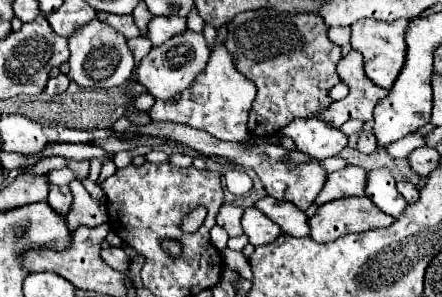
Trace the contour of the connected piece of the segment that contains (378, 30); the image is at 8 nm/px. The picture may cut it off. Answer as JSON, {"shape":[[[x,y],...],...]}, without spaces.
{"shape":[[[358,20],[352,24],[352,48],[364,56],[366,76],[370,76],[370,80],[380,88],[390,90],[394,80],[398,78],[398,72],[402,70],[406,56],[406,42],[404,42],[406,28],[408,28],[408,20],[396,20],[396,22]]]}

